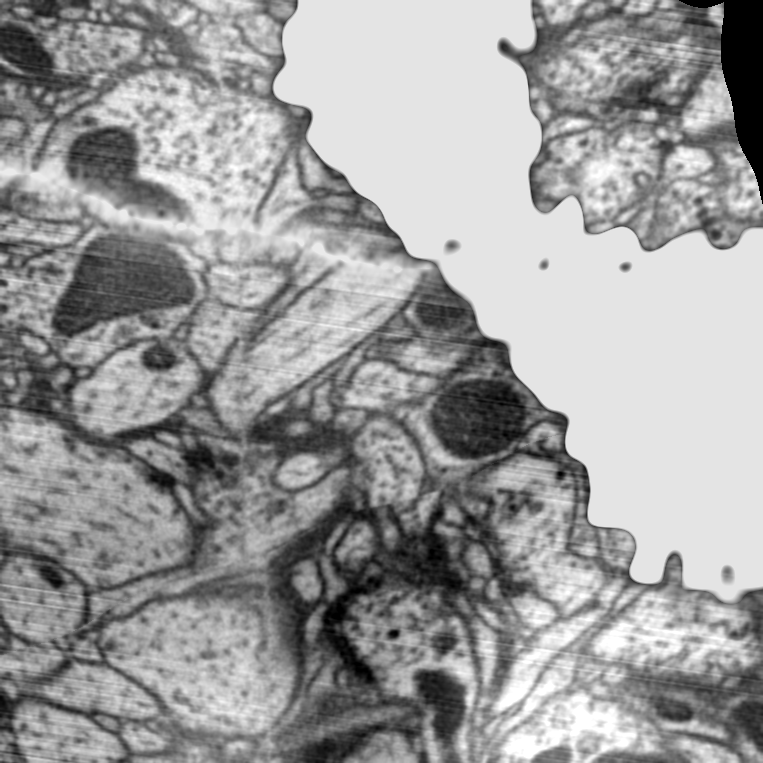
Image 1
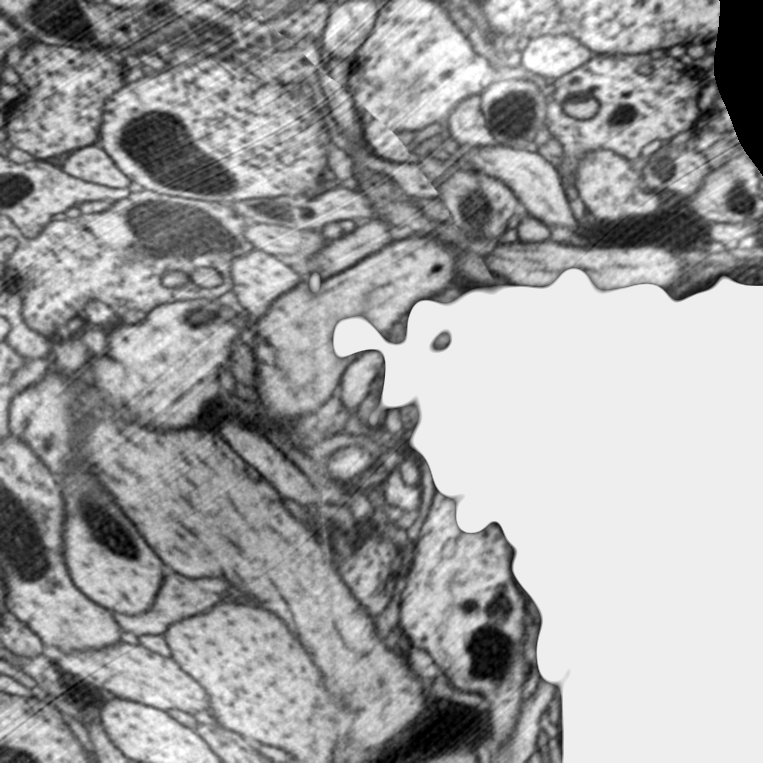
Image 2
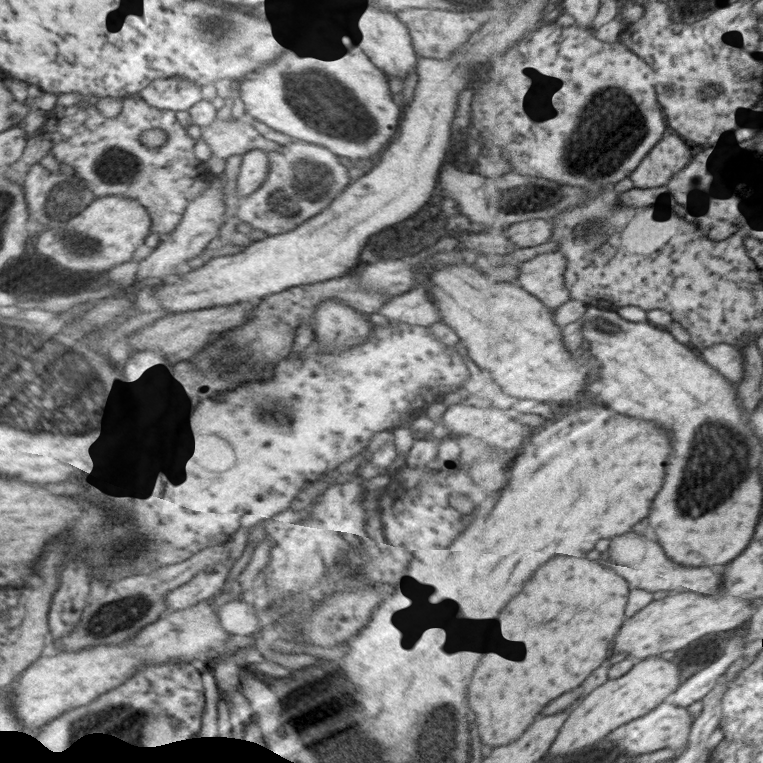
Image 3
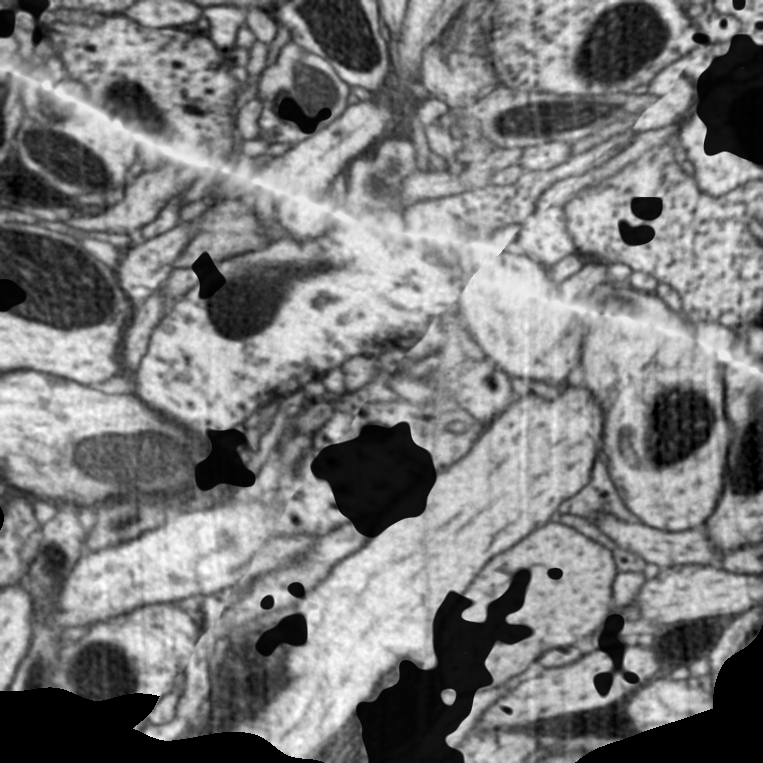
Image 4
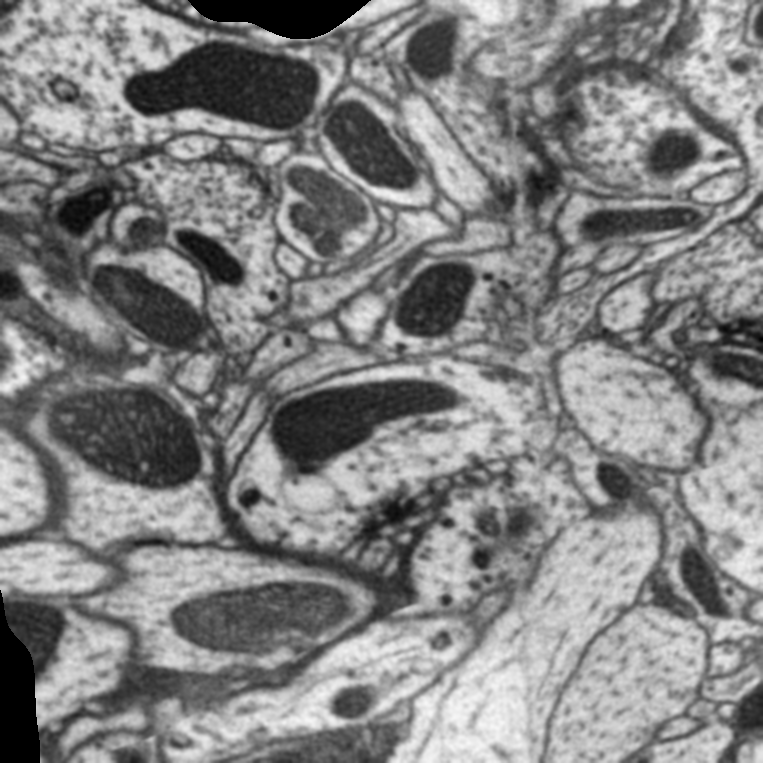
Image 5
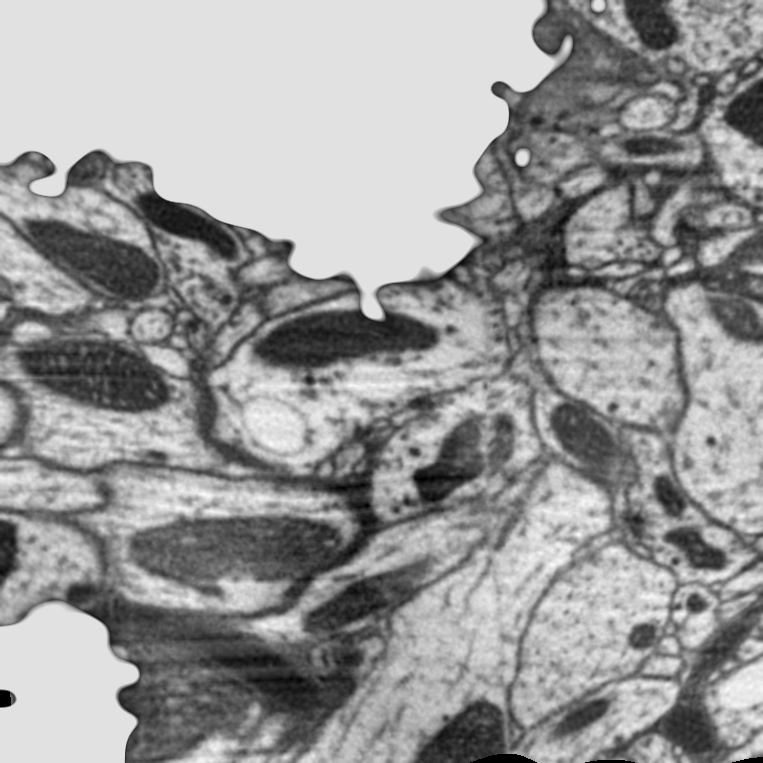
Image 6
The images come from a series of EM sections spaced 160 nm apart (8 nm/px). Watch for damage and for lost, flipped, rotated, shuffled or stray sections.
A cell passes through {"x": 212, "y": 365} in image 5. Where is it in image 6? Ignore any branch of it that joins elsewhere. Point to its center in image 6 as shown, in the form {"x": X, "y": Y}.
{"x": 151, "y": 325}

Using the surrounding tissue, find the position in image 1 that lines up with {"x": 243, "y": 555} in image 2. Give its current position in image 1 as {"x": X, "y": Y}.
{"x": 155, "y": 563}

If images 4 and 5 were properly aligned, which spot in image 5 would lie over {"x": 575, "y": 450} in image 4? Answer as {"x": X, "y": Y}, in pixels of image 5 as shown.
{"x": 655, "y": 526}

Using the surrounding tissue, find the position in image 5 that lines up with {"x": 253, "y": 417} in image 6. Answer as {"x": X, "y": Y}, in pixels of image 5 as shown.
{"x": 284, "y": 482}

